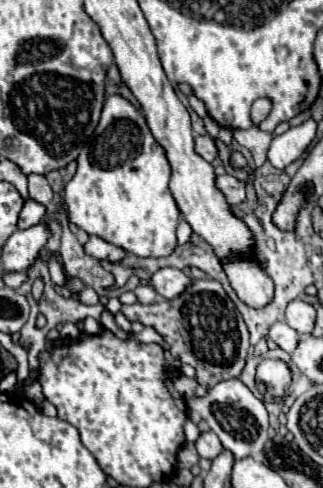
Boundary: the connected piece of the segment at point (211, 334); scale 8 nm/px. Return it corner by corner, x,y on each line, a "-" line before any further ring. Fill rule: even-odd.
191,281
189,289
185,289
185,293
175,299
163,299
151,305
123,305
121,313
131,323
139,321
145,327
153,327
165,339
175,359
195,367
195,379
201,387
213,389
213,385
217,385
219,381
237,379
245,367
249,331
241,313
237,311
235,303
229,299
219,281

